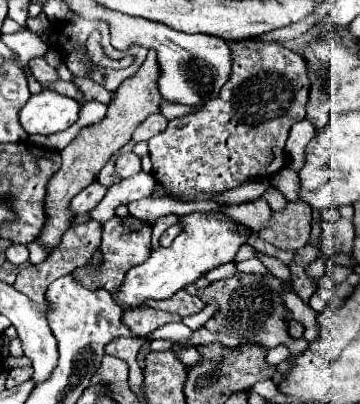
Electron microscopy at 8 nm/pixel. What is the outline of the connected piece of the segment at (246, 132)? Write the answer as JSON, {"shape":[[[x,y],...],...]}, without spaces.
{"shape":[[[263,40],[231,42],[233,68],[219,96],[193,114],[167,122],[167,128],[149,138],[153,176],[179,196],[211,200],[215,192],[231,190],[255,178],[269,178],[285,164],[285,140],[295,122],[305,118],[309,78],[303,58]]]}

